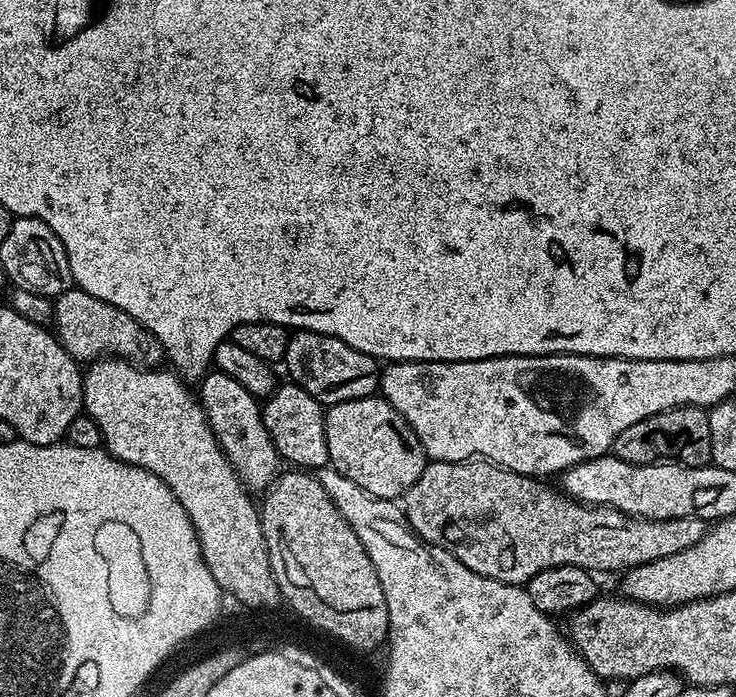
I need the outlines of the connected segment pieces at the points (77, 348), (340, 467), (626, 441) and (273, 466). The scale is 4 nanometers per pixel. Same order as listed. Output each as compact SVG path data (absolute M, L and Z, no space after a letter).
M75 286L55 297L50 328L66 354L70 354L77 362L95 362L112 357L127 360L137 366L156 366L161 363L159 360L162 360L162 349L156 336L150 334L148 329L142 326L142 322L130 318L126 310L118 310L118 306L110 306L110 302L102 302L102 298L94 298L94 294L86 294Z
M373 394L333 404L325 411L324 425L329 465L362 490L383 500L396 500L418 482L426 463L422 442L383 396Z
M685 406L654 414L634 426L626 426L614 438L611 455L631 464L663 464L679 462L691 468L700 468L712 459L710 454L710 422L703 408Z
M215 370L209 371L199 381L198 387L198 399L204 407L208 424L230 466L235 470L236 477L249 493L263 493L275 482L281 471L282 458L276 452L274 442L264 425L261 401L252 396L250 390L246 390L246 386L242 386L235 378L230 378L230 374L222 374Z

